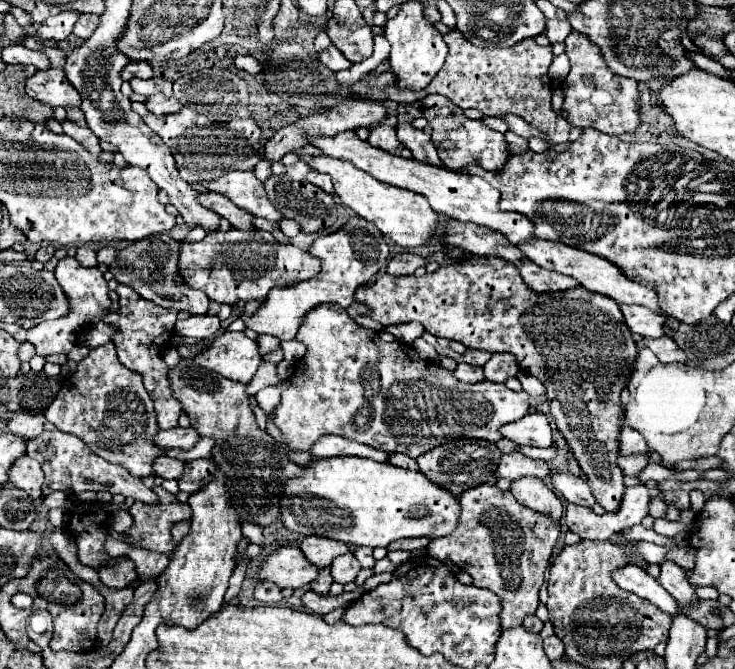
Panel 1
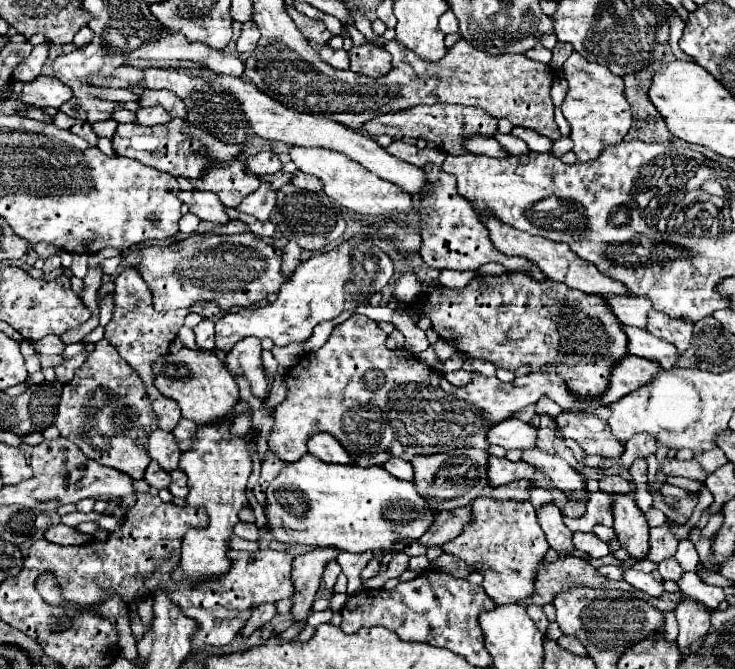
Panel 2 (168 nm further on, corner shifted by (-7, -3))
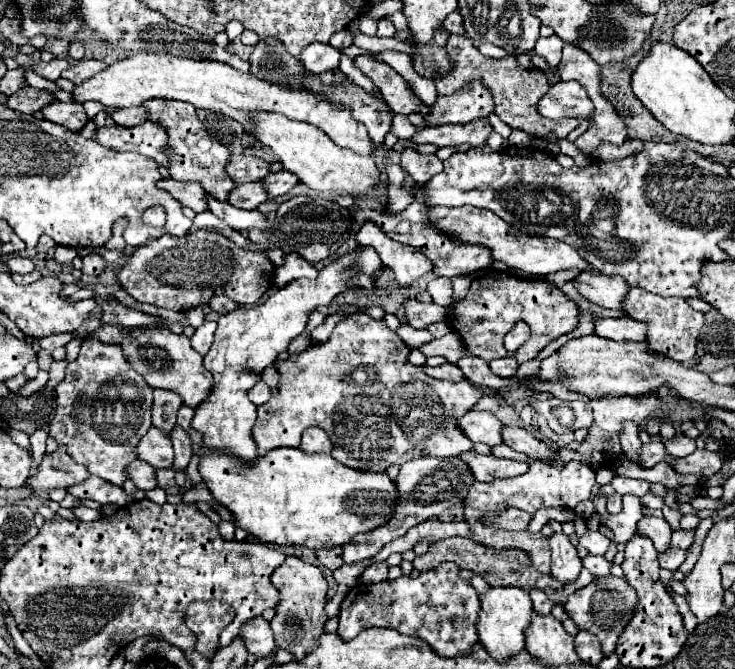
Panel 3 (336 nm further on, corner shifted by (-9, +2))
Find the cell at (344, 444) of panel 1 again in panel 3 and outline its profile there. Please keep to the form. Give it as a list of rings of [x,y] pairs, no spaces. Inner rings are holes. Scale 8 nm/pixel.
[[[311,427],[303,433],[301,445],[299,445],[305,453],[331,453],[333,451],[333,443],[327,437],[327,433],[319,427]]]

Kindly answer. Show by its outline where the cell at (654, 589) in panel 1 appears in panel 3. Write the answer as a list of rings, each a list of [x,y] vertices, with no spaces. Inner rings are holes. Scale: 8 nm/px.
[[[587,555],[583,559],[583,567],[587,567],[595,577],[609,577],[611,575],[611,561],[601,555]]]

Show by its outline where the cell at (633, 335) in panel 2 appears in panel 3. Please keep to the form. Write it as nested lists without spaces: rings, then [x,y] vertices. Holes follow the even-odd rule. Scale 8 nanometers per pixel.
[[[615,317],[615,319],[597,319],[595,333],[601,337],[609,337],[619,343],[639,343],[647,337],[647,325],[639,323],[631,317]]]

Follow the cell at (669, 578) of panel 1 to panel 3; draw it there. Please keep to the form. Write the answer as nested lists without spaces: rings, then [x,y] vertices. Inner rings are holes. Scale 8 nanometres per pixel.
[[[667,549],[665,553],[659,555],[659,565],[663,569],[675,571],[687,559],[687,555],[689,555],[689,549]]]

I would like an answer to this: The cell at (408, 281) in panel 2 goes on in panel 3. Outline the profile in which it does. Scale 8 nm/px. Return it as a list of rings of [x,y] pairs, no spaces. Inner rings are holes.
[[[415,299],[405,301],[407,321],[417,329],[425,329],[429,323],[435,323],[435,321],[445,321],[445,313],[447,309],[437,309],[437,305],[433,303],[419,303]]]

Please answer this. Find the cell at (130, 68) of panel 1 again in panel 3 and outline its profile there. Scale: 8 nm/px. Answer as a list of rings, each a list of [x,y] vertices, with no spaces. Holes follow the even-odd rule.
[[[83,59],[83,61],[79,61],[77,65],[71,65],[71,67],[67,69],[67,73],[63,73],[63,77],[67,77],[69,81],[73,81],[75,85],[79,85],[79,83],[87,81],[89,77],[93,77],[95,73],[99,73],[99,71],[103,71],[103,69],[107,69],[107,65],[105,65],[103,61]]]

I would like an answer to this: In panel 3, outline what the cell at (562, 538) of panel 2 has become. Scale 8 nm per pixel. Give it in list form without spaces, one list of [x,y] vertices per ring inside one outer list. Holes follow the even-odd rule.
[[[553,533],[549,537],[549,545],[551,545],[551,573],[555,579],[563,581],[563,583],[571,583],[579,577],[581,571],[581,559],[577,555],[575,545],[571,543],[569,535],[561,533]]]

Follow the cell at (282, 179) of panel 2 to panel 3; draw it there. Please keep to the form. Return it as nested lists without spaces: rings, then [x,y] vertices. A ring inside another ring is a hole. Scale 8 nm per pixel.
[[[263,181],[237,185],[229,197],[231,197],[231,205],[235,205],[239,209],[257,209],[257,205],[261,205],[263,201],[269,199]]]

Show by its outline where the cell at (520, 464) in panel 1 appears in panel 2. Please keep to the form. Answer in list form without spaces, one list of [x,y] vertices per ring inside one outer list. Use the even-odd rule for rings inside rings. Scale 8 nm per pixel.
[[[489,456],[489,484],[491,486],[501,486],[501,484],[521,480],[521,478],[529,480],[533,474],[535,474],[535,468],[523,460],[509,462],[507,458]]]

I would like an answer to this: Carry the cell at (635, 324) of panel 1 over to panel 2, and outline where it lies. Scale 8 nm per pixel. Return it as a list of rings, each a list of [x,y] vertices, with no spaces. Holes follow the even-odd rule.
[[[605,294],[603,298],[621,324],[637,328],[647,326],[647,312],[651,310],[649,298],[641,298],[637,294],[611,294],[611,296]]]

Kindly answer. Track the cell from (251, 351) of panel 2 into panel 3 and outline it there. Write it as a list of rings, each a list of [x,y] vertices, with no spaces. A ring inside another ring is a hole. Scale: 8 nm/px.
[[[257,381],[255,387],[249,391],[249,397],[251,397],[251,401],[255,401],[255,405],[263,405],[263,403],[269,401],[271,391],[269,391],[265,381]]]

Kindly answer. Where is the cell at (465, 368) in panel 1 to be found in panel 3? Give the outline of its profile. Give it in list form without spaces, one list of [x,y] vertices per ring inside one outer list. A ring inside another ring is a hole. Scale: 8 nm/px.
[[[445,363],[441,367],[429,367],[429,365],[425,365],[425,373],[431,375],[431,377],[437,377],[441,381],[463,381],[465,379],[461,369],[457,365],[451,365],[451,363]]]

